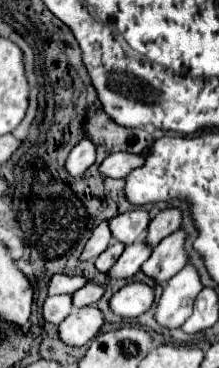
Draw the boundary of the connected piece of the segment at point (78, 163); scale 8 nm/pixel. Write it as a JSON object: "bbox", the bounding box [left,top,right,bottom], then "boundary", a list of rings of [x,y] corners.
{"bbox":[64,138,96,178],"boundary":[[[82,138],[82,140],[72,148],[72,152],[68,154],[64,168],[66,168],[66,172],[68,172],[72,178],[80,178],[80,176],[86,172],[86,168],[88,168],[90,164],[94,164],[94,158],[96,158],[96,148],[94,148],[94,144],[90,144],[90,140]]]}

